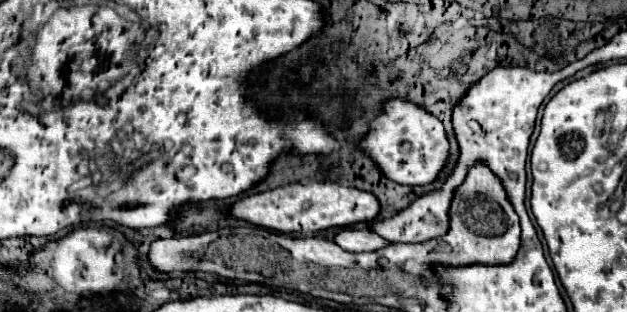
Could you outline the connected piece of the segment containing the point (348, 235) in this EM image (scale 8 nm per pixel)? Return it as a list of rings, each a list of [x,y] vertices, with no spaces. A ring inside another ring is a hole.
[[[344,229],[334,237],[334,241],[350,253],[378,251],[378,249],[384,249],[390,245],[390,241],[386,241],[384,237],[380,237],[378,233],[374,233],[370,229]]]

